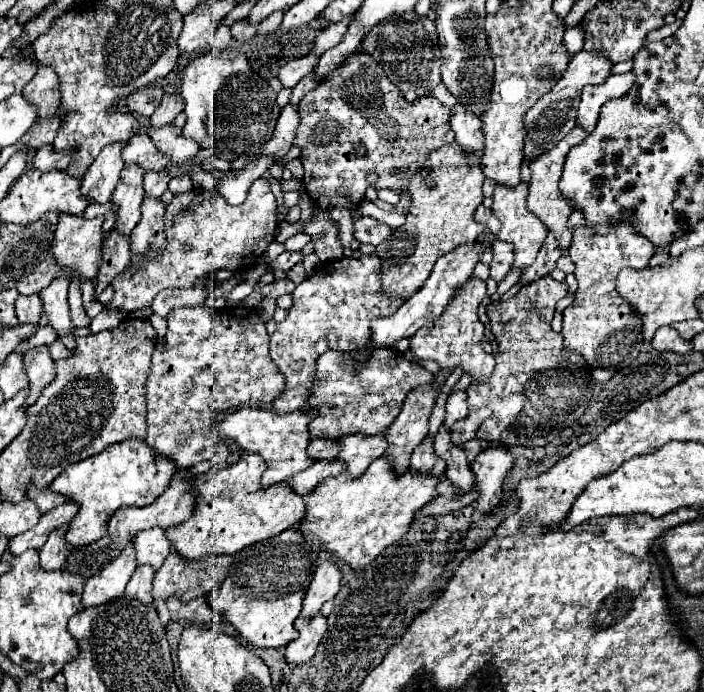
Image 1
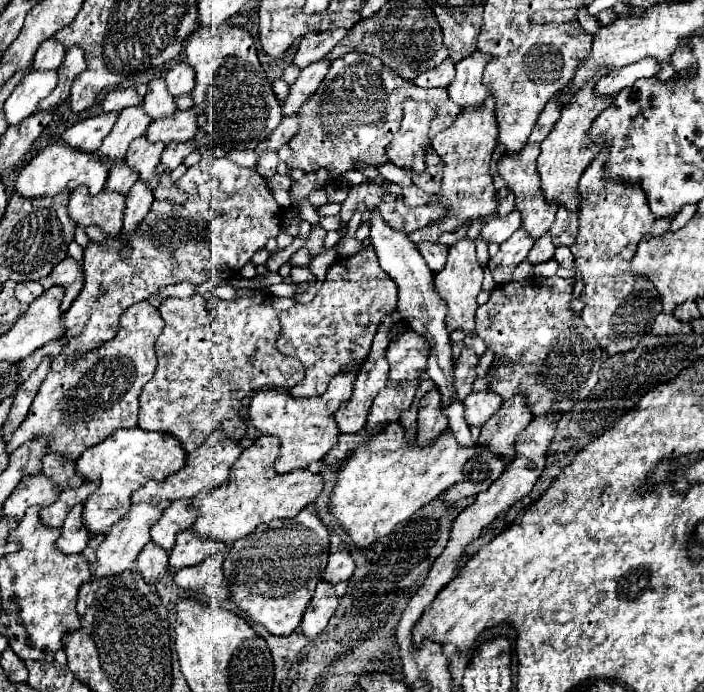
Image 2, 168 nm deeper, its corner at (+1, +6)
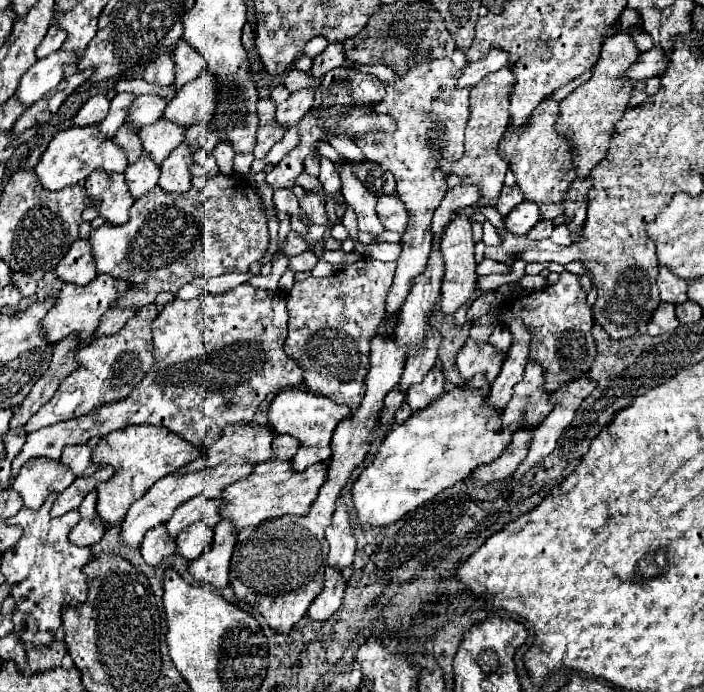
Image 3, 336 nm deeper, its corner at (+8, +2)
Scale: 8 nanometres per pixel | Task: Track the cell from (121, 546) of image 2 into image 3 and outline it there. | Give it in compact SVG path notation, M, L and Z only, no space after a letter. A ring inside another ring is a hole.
M234 458L234 462L222 462L222 466L214 466L214 470L200 470L196 474L184 474L184 476L178 476L178 474L164 476L138 502L134 502L130 506L126 518L120 524L120 544L126 546L126 548L130 548L130 550L140 548L144 534L148 530L164 524L172 516L172 512L176 510L176 506L180 506L182 502L186 502L186 500L190 500L190 498L194 498L194 496L198 496L202 492L207 498L219 498L220 492L230 482L236 482L238 478L244 478L246 474L250 474L252 468L254 468L254 464L246 462L244 458ZM208 486L210 486L210 492L208 491Z

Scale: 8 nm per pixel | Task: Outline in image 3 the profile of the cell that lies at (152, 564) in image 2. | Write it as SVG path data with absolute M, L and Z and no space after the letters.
M166 526L148 530L144 536L144 542L140 546L142 558L148 566L160 566L170 554L174 554L174 540L166 538Z

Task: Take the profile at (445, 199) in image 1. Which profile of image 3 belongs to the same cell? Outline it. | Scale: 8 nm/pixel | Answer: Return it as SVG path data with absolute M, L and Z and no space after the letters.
M508 66L490 74L470 90L470 120L466 124L466 142L464 156L456 162L440 162L438 168L444 174L454 174L462 178L462 184L472 184L478 188L482 200L496 200L504 186L504 174L508 170L508 162L498 156L498 142L502 132L508 128L508 110L506 102L510 96L510 86L514 84L514 76Z

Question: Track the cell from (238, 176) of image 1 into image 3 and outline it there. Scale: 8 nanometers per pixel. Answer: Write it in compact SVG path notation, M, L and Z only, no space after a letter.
M312 90L294 92L286 102L278 104L278 108L276 108L276 126L280 126L280 128L296 126L302 120L302 116L310 110L312 100L314 100Z

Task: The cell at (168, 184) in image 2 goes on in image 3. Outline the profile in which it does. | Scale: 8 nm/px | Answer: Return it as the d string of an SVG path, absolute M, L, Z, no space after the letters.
M180 144L164 160L158 186L166 194L184 194L184 192L188 192L190 190L190 170L188 170L190 164L192 164L192 158L190 158L188 146Z

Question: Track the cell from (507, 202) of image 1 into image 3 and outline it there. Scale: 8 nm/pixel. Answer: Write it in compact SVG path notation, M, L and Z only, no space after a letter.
M544 100L530 116L530 128L520 126L518 130L514 130L510 126L510 134L506 134L506 138L498 146L498 154L508 160L508 166L514 172L524 200L532 200L538 204L540 220L554 220L562 216L562 198L574 180L574 166L570 166L566 142L562 142L558 134L554 134L556 118L558 104L554 100Z

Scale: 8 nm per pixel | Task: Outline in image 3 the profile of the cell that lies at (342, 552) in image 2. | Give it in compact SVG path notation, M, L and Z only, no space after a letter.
M338 506L332 516L332 524L326 528L326 540L330 544L328 550L328 566L344 570L352 566L356 540L348 522L346 506Z

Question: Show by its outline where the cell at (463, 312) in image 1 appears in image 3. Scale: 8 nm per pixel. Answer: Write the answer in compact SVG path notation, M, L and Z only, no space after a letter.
M466 216L454 218L450 226L442 234L440 250L444 256L444 280L442 280L442 298L440 298L440 310L444 316L452 316L460 306L464 306L472 292L476 290L476 262L474 262L474 240L470 230L470 220Z

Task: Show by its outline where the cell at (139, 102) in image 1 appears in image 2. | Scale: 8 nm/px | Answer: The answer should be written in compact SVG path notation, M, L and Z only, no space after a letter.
M123 88L123 90L113 90L105 96L103 100L103 112L121 112L123 108L137 106L141 104L143 98L135 92L135 88Z

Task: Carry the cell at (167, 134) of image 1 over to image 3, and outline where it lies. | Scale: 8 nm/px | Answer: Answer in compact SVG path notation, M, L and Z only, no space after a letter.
M162 54L144 70L144 80L158 86L170 86L174 82L174 62L170 62L172 54Z

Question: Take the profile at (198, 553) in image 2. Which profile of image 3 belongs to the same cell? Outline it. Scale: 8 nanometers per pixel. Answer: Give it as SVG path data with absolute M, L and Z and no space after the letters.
M194 522L188 528L184 528L178 536L176 536L176 552L192 562L196 560L206 548L210 548L212 544L212 536L214 530L210 526L206 526L204 522Z

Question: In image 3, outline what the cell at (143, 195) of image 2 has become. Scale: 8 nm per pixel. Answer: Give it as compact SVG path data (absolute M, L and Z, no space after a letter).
M142 154L136 164L128 166L124 170L124 176L126 176L126 184L128 184L132 198L138 200L156 186L160 168L154 166L154 162L150 162L150 158L146 158L146 154Z

